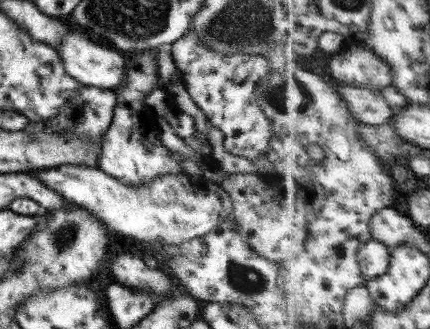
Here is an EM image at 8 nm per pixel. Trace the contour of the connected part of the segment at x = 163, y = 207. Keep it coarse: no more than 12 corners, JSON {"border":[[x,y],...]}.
{"border":[[99,167],[33,172],[119,236],[165,246],[233,215],[188,173],[121,183]]}

